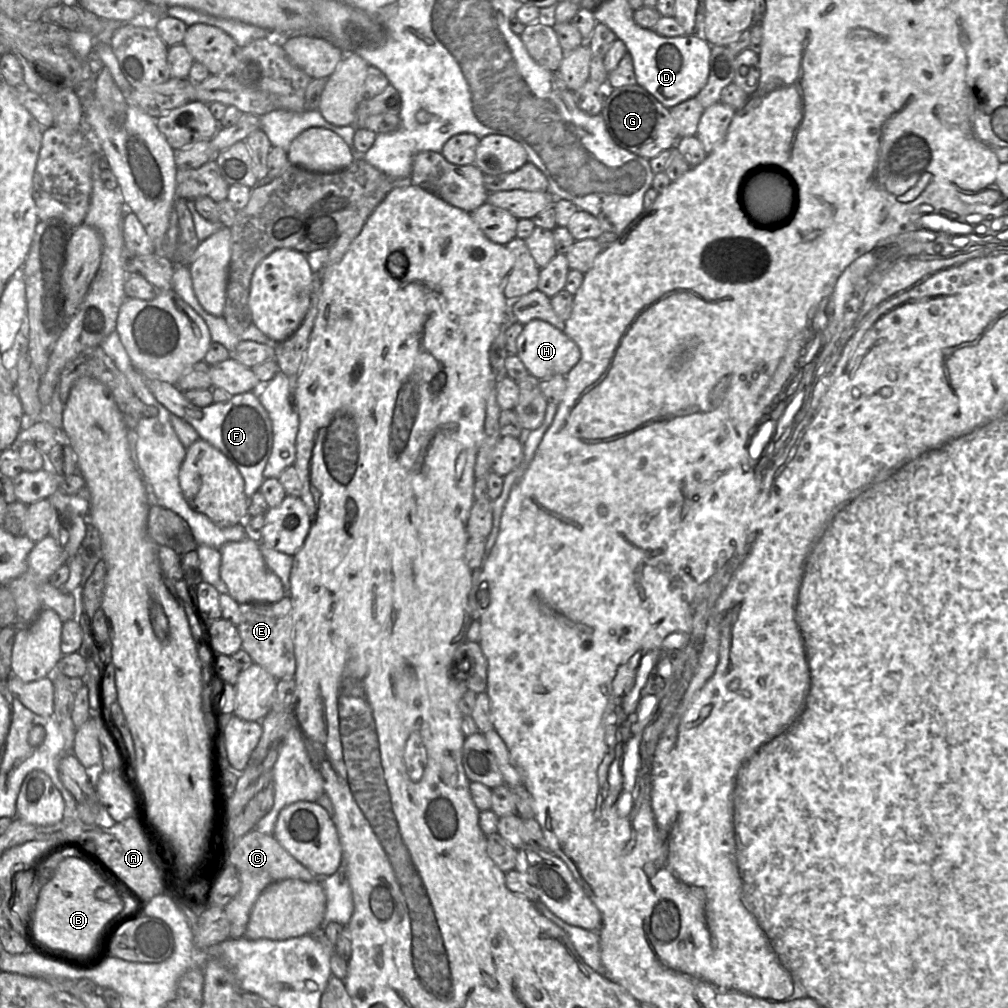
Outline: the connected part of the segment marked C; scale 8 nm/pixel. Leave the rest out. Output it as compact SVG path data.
M253 829L253 830L249 831L247 834L245 834L243 837L241 837L237 841L236 845L230 850L230 853L229 853L229 862L228 863L234 865L234 867L236 868L236 870L237 870L237 872L239 874L239 879L240 879L240 891L239 891L239 893L224 908L225 912L227 914L227 917L229 919L229 922L230 922L230 938L241 938L241 937L244 937L244 934L245 934L245 931L246 931L246 928L247 928L247 924L248 924L248 920L249 920L249 916L250 916L250 912L251 912L251 910L252 910L252 908L253 908L256 900L260 896L260 894L270 884L275 883L277 881L285 880L285 879L299 879L299 880L303 880L303 881L314 881L315 879L323 879L323 878L317 878L310 870L308 870L305 866L303 866L300 862L298 862L293 856L291 856L280 845L280 843L277 841L277 839L274 837L274 835L263 834L263 833L257 831L256 829Z

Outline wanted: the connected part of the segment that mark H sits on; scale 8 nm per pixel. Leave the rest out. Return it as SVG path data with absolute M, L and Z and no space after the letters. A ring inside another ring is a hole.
M535 319L524 325L516 340L516 356L522 361L528 373L538 380L555 375L567 375L580 359L580 349L564 331L550 323Z

